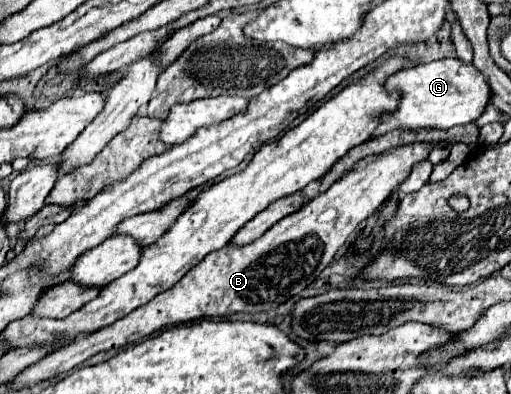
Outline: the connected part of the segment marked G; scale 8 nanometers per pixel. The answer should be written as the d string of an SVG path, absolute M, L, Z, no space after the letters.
M440 59L434 63L416 65L392 75L386 81L388 89L400 89L404 93L400 107L394 113L382 117L382 123L398 123L404 129L448 129L476 121L490 105L492 89L482 73L460 59Z

